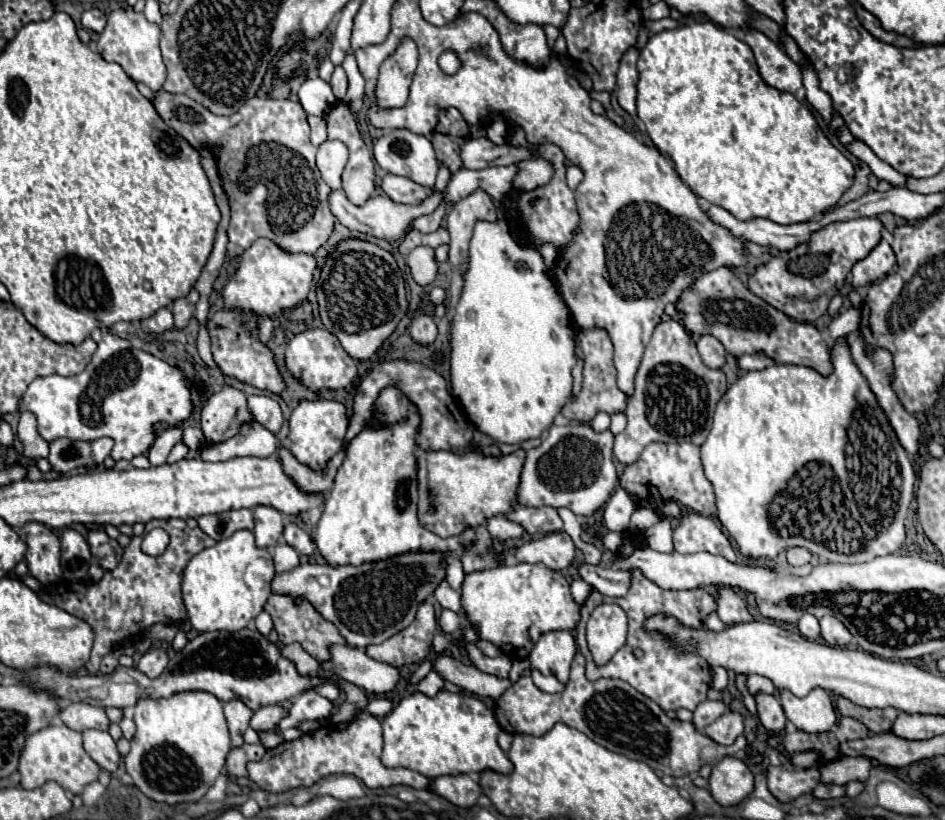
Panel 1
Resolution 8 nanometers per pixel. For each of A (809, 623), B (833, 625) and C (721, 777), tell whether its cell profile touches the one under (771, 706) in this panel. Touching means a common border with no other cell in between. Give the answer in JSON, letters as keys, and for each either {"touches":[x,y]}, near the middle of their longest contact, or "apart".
{"A":"apart","B":"apart","C":"apart"}

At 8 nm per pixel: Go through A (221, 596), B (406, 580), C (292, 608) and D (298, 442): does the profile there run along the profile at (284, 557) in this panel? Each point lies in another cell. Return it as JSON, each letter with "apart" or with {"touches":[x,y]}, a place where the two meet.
{"A":{"touches":[273,561]},"B":{"touches":[288,571]},"C":"apart","D":"apart"}

